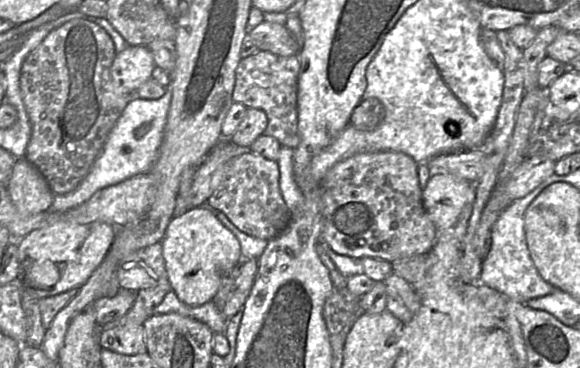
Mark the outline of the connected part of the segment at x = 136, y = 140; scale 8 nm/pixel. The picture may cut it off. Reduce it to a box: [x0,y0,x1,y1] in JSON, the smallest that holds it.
[49,88,171,213]

